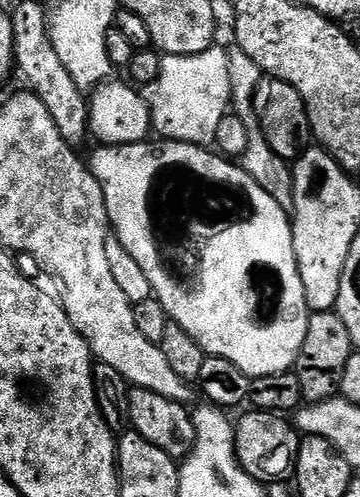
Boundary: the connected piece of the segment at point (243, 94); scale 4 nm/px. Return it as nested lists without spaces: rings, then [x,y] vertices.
[[[238,47],[232,50],[231,55],[219,48],[206,49],[205,52],[199,53],[195,57],[163,57],[162,75],[153,84],[146,86],[145,89],[145,100],[148,107],[151,108],[151,123],[154,132],[159,133],[160,138],[169,141],[184,141],[190,145],[204,147],[214,146],[217,126],[220,124],[222,117],[229,113],[227,104],[230,103],[232,97],[232,110],[243,121],[248,131],[248,145],[241,156],[242,169],[277,201],[279,208],[291,211],[293,210],[293,183],[290,164],[277,156],[276,152],[269,147],[269,143],[265,141],[264,133],[260,131],[255,115],[254,97],[257,87],[263,80],[262,69],[257,67],[257,63],[253,62],[253,59]]]

